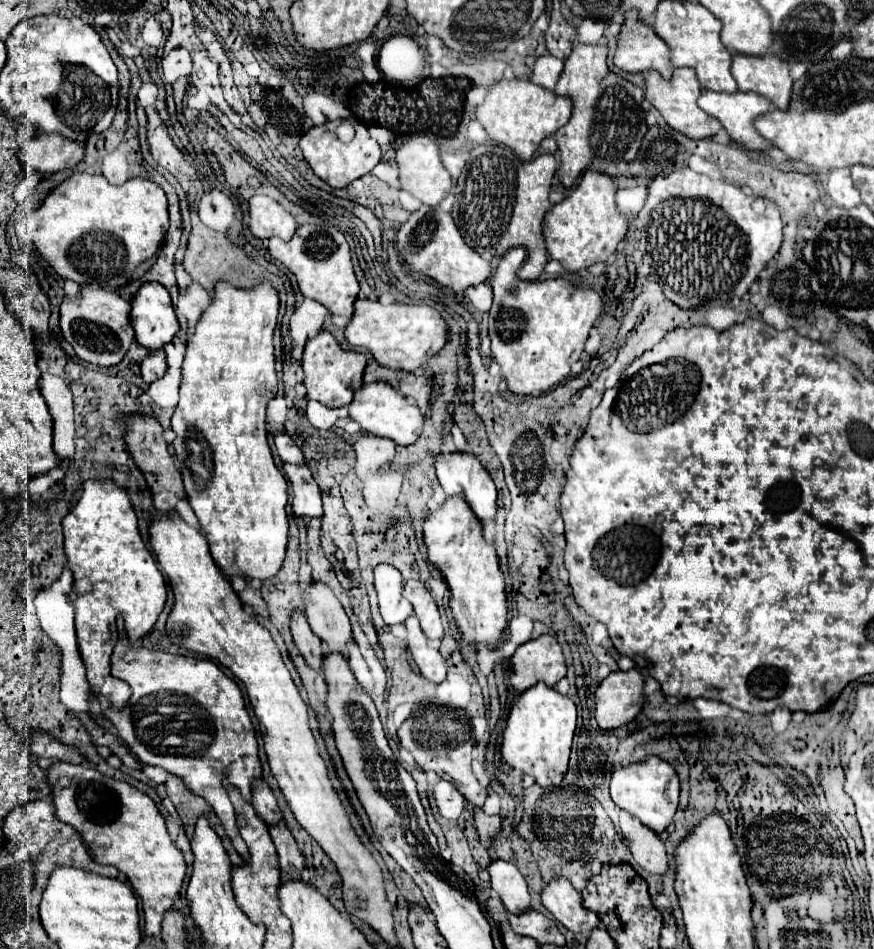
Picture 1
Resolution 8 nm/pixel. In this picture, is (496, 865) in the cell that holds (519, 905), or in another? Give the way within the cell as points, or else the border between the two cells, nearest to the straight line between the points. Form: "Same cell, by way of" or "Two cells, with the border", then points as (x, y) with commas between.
Same cell, by way of (507, 884)

